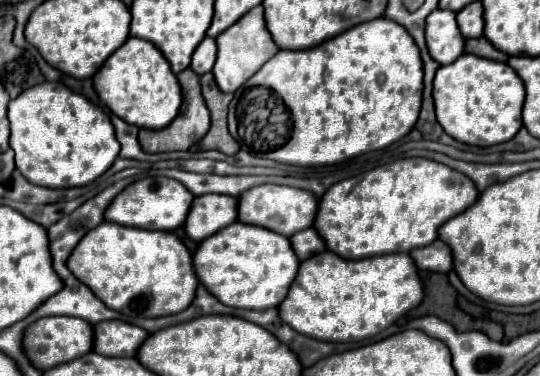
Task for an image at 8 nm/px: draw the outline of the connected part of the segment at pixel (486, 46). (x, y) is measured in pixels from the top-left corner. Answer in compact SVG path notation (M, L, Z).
M485 37L467 39L465 53L473 53L473 55L477 55L477 57L485 57L485 59L493 59L493 61L503 61L503 63L507 63L507 59L509 59L507 53L499 51L497 47L493 47L491 41L485 39Z

